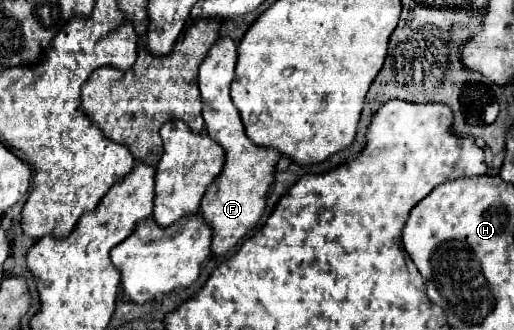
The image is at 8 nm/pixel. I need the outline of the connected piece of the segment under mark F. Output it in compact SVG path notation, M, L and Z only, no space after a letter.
M219 37L209 55L199 67L199 91L203 101L203 119L209 137L213 137L225 151L225 167L221 175L209 185L201 199L201 217L211 227L211 253L225 255L229 253L243 235L257 225L259 217L265 211L265 195L269 191L269 183L273 181L275 165L279 161L279 151L257 147L245 135L239 111L235 109L229 97L229 85L235 79L235 63L237 63L237 47L233 39Z

